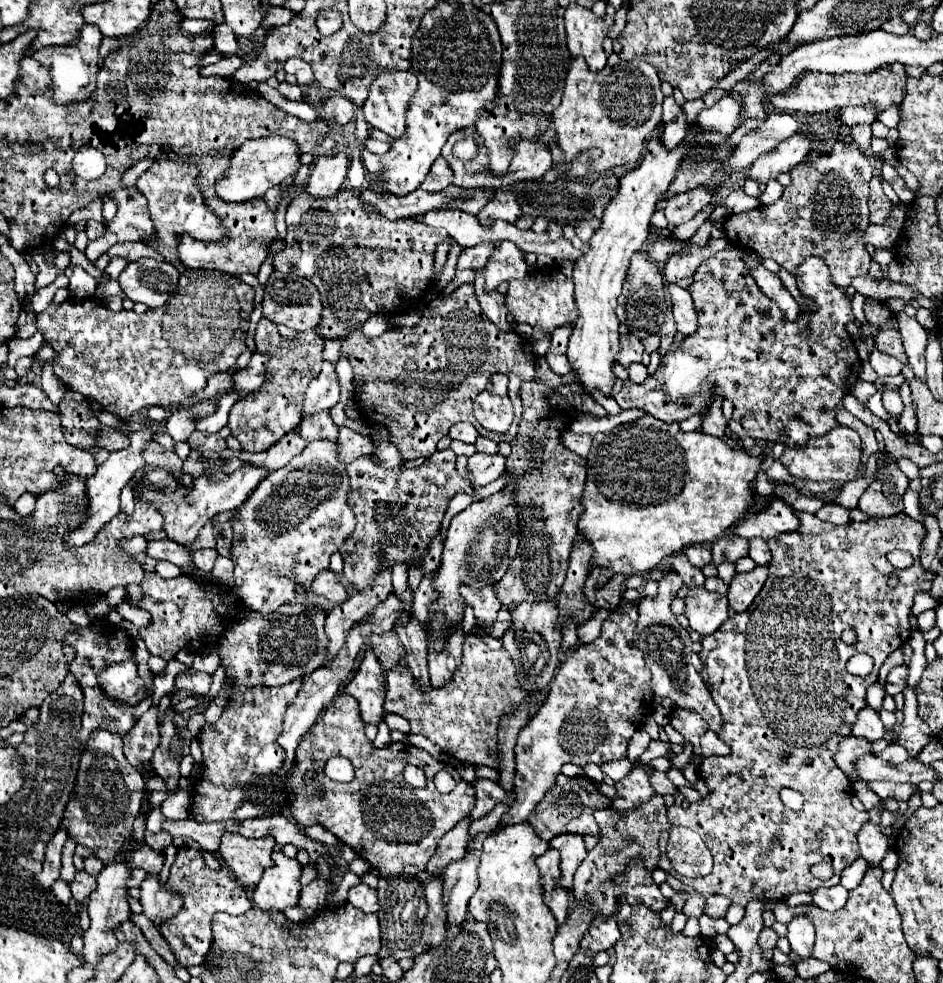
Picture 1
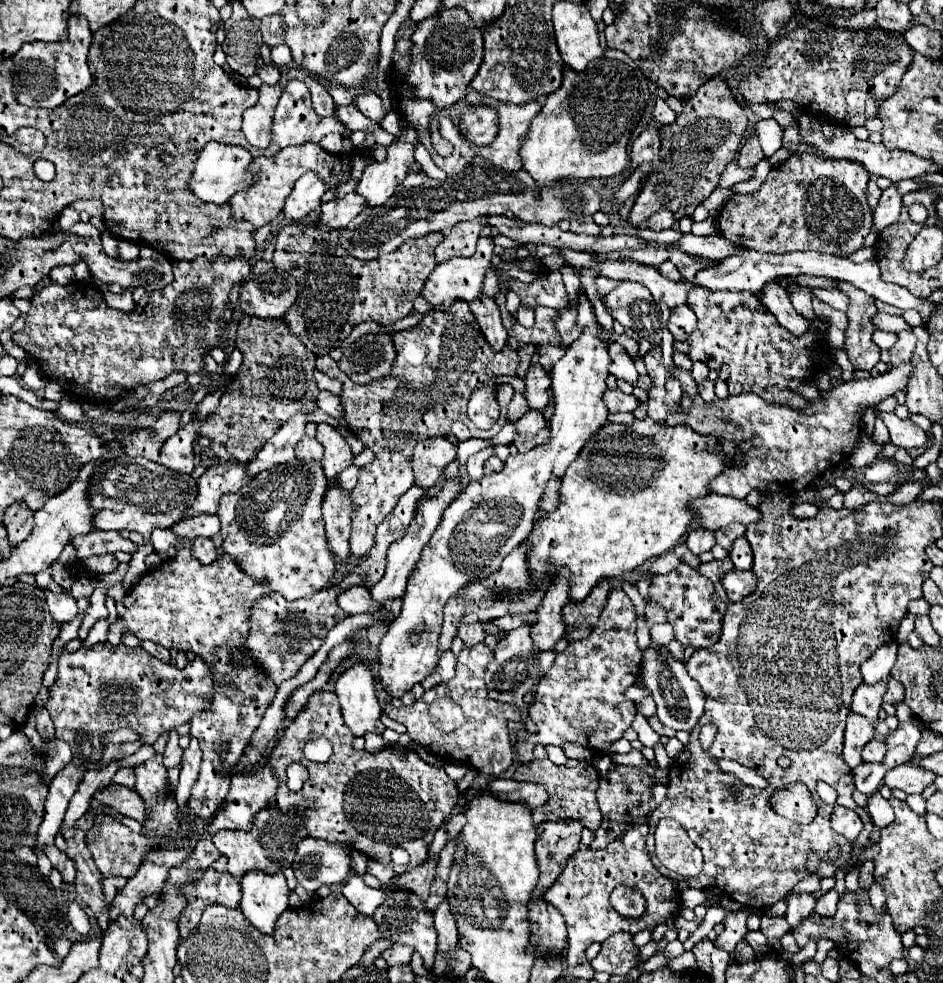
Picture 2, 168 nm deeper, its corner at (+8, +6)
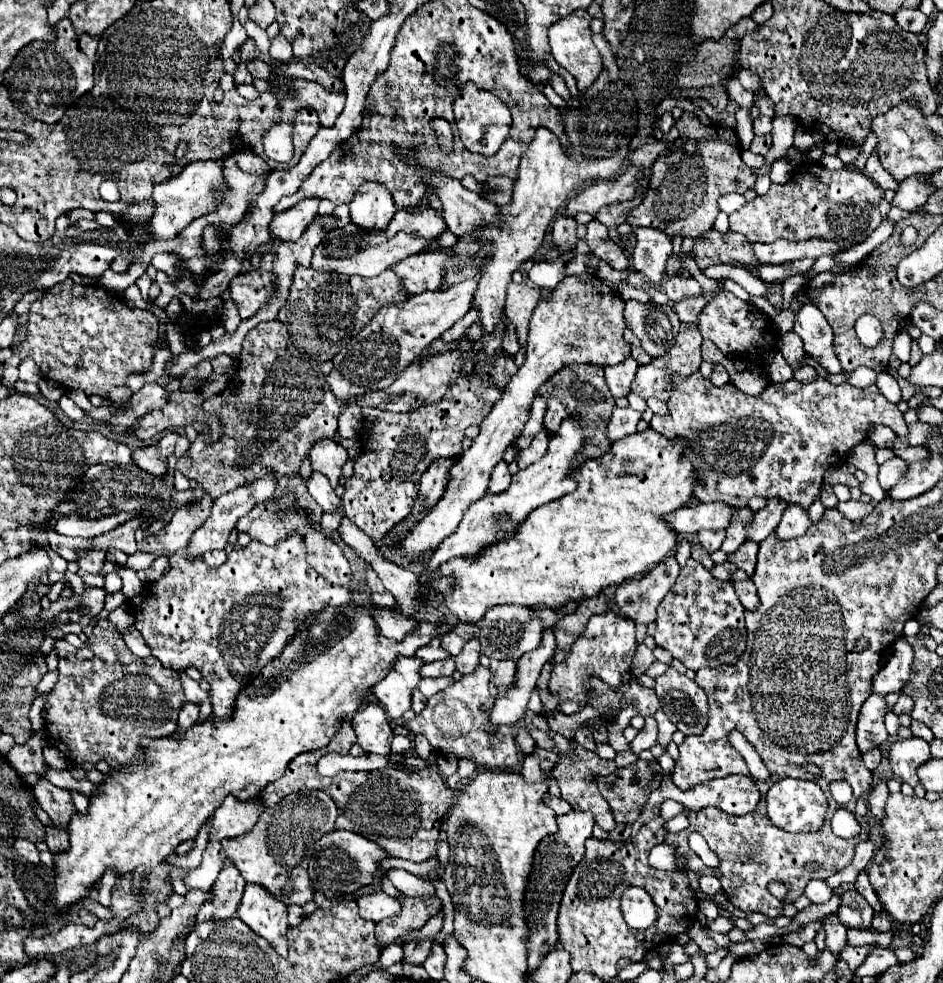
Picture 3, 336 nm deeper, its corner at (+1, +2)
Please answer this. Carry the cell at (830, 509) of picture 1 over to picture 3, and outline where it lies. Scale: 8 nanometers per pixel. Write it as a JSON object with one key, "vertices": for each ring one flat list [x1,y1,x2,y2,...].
{"vertices":[[791,504,783,512,783,518,775,528,775,532,779,534,779,538,795,538,795,536,803,536,811,528,811,524,813,522,809,518,809,512,801,506]]}

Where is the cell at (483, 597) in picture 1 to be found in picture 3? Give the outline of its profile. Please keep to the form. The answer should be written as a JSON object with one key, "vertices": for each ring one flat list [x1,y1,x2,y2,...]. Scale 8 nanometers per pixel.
{"vertices":[[469,640,465,644,465,648,461,650,461,654,455,658,455,664,457,664,457,672,461,674,471,674,477,664,479,664,479,640]]}

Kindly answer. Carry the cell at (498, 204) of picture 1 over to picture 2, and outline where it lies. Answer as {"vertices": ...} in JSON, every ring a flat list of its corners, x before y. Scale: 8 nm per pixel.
{"vertices":[[478,216,472,222,452,226,452,232,436,246,436,264,448,262,450,258,470,258,476,252,476,242,486,224,488,218]]}

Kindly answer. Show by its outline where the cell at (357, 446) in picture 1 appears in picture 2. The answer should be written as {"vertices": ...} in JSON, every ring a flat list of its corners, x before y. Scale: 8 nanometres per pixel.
{"vertices":[[320,424,316,430,316,440,324,446,322,468,326,478,334,478,338,472,348,468,354,460,354,454,346,440,328,424]]}

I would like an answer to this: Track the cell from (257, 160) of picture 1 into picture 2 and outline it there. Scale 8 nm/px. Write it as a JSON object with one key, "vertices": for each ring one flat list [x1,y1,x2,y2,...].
{"vertices":[[210,142,208,146,204,146,200,150,200,154,194,162,194,172,190,176,188,188,202,202,210,202,210,204,218,204,218,206,226,204,228,198,232,198,236,192,246,190,246,186,250,186,250,182,252,182,252,174,248,174,250,162,252,162,252,158,250,158,248,150,244,150,240,146]]}

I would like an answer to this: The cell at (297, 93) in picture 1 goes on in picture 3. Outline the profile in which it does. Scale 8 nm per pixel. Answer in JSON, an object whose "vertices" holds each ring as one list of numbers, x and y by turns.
{"vertices":[[253,60,249,64,249,72,255,76,255,78,271,78,271,64,267,64,265,60]]}

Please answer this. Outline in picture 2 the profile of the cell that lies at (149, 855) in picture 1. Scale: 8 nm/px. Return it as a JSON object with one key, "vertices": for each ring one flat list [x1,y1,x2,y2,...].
{"vertices":[[98,814,94,828,88,832,88,848,94,854,94,862,102,874,102,878,108,878,108,876,132,878,136,874,136,870,140,868,144,856,148,854,150,842,148,842,148,838,128,830,124,824,116,822,114,818,110,818,106,814]]}

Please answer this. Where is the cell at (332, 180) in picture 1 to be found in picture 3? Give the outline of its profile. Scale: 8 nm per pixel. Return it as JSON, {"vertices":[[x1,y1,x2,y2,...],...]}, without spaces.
{"vertices":[[307,198,297,202,293,208,275,214,269,230,271,230,271,238,277,240,299,240,301,234,305,232,305,228,313,222,313,218,317,216,317,208,319,208,319,198]]}

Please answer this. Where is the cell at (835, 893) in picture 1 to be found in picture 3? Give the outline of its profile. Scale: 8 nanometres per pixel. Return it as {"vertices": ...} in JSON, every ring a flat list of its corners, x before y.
{"vertices":[[829,914,823,918,823,928,827,932,827,948,839,958,839,952,847,944,847,926,839,922,837,914]]}

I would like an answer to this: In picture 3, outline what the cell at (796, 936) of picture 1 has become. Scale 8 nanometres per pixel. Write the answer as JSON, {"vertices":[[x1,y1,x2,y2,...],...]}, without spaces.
{"vertices":[[809,880,805,888,805,896,811,900,811,904,823,904,833,896,833,892,825,884,825,880]]}

